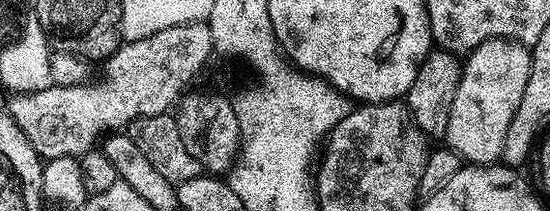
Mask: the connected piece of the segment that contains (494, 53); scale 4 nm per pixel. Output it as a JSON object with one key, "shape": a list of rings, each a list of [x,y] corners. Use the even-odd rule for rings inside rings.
{"shape":[[[490,38],[469,51],[465,58],[444,142],[463,163],[494,164],[501,159],[508,124],[512,124],[512,116],[516,116],[516,108],[520,108],[524,88],[528,85],[530,50],[521,43]]]}

